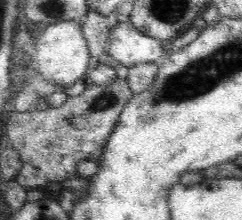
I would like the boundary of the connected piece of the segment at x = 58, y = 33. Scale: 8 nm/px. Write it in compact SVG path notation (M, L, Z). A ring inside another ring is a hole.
M76 19L46 25L41 35L35 36L35 45L29 56L29 62L37 66L39 73L46 80L52 80L61 87L66 87L90 71L88 70L90 57L91 53L83 34L82 22Z

